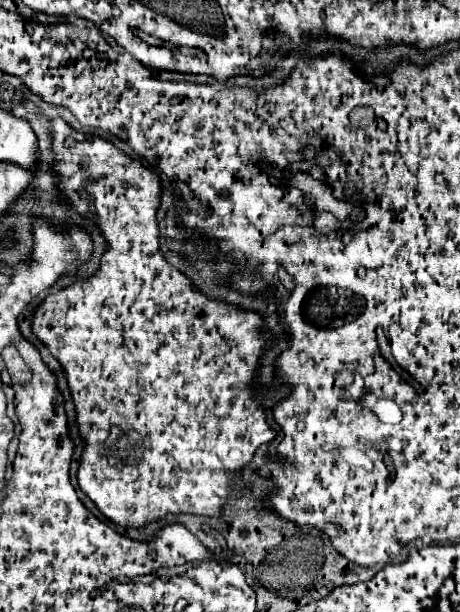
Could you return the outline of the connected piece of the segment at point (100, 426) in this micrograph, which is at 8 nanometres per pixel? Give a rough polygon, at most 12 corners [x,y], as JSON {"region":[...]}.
{"region":[[52,122],[108,240],[32,332],[78,486],[138,528],[216,514],[276,436],[272,336],[158,246],[156,174]]}

